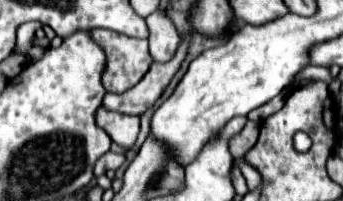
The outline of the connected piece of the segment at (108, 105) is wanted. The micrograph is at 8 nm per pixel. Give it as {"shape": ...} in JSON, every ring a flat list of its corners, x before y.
{"shape":[[186,40,180,44,176,56,166,64,152,64,146,76,124,94,106,94,102,108,112,112,134,112,136,116,144,114,146,108,152,108,154,102,162,96,164,88,180,68,186,56]]}

